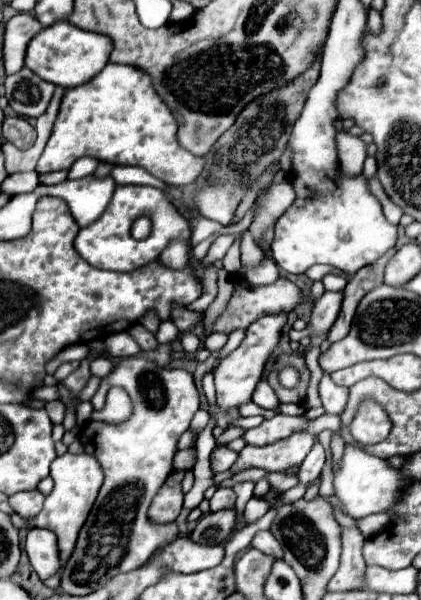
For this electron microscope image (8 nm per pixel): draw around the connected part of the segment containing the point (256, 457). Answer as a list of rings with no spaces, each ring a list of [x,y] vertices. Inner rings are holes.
[[[300,432],[268,446],[246,446],[230,470],[234,474],[248,468],[264,468],[268,472],[274,472],[274,470],[282,472],[292,466],[300,466],[314,442],[316,442],[316,436]]]

